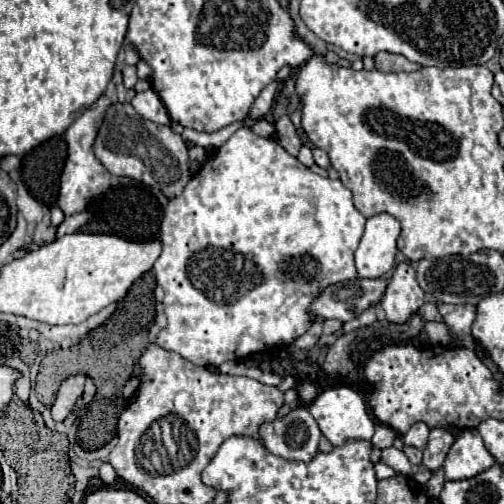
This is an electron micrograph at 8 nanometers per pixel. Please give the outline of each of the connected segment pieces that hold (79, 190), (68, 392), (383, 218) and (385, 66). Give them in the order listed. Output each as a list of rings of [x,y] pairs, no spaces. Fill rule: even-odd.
[[[107,95],[99,97],[97,103],[87,109],[81,117],[77,117],[73,121],[73,125],[65,131],[65,141],[67,141],[67,161],[61,173],[61,183],[59,183],[59,207],[63,209],[65,215],[73,215],[77,211],[87,209],[87,203],[91,203],[91,199],[97,199],[101,193],[111,189],[111,173],[99,163],[99,159],[93,155],[93,143],[97,137],[97,129],[99,123],[107,111],[107,107],[111,105],[111,99]]]
[[[83,375],[69,377],[69,379],[65,379],[65,381],[61,383],[59,393],[57,393],[57,401],[55,401],[53,407],[51,407],[51,417],[53,417],[53,421],[63,421],[63,419],[71,413],[75,401],[77,401],[77,399],[81,397],[81,393],[83,393],[83,385],[85,385],[85,377],[83,377]]]
[[[379,213],[367,219],[365,233],[355,251],[359,277],[383,277],[395,267],[395,241],[399,237],[399,231],[399,221],[387,213]]]
[[[383,51],[383,53],[379,53],[375,57],[375,69],[379,69],[379,71],[419,71],[421,65],[419,63],[411,63],[403,55],[395,55],[395,53]]]

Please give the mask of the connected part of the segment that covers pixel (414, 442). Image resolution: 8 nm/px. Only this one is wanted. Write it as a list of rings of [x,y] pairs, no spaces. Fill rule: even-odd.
[[[425,423],[411,425],[411,429],[403,435],[403,441],[405,441],[405,445],[423,449],[427,445],[427,441],[429,441],[429,427]]]

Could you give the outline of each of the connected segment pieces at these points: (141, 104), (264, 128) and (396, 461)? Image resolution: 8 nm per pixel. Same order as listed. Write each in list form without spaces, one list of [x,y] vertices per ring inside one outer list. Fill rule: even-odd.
[[[153,89],[143,91],[143,93],[137,93],[137,95],[131,99],[131,105],[133,105],[133,109],[135,109],[143,119],[149,119],[149,121],[159,123],[159,125],[169,125],[175,133],[181,133],[181,131],[183,131],[181,125],[171,123],[165,105],[161,103],[159,95],[157,95]]]
[[[259,119],[255,125],[251,125],[249,127],[255,135],[259,135],[259,137],[273,137],[273,133],[275,133],[275,127],[269,123],[269,121],[265,121],[265,119]]]
[[[395,447],[383,449],[381,461],[383,461],[385,465],[389,465],[391,469],[395,469],[395,473],[401,473],[401,475],[407,475],[407,477],[413,475],[413,467],[411,467],[409,459],[403,455],[403,451],[399,451],[399,449],[395,449]]]

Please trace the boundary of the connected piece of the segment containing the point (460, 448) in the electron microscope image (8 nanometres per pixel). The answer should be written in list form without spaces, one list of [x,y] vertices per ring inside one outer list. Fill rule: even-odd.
[[[475,429],[463,431],[455,443],[451,445],[447,459],[443,463],[445,479],[471,479],[485,469],[489,469],[495,463],[495,459],[489,455],[485,445],[481,443],[481,435]]]

